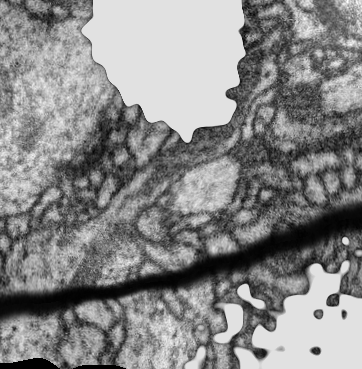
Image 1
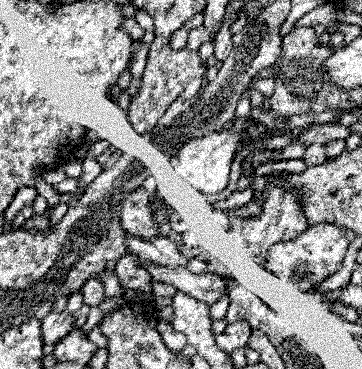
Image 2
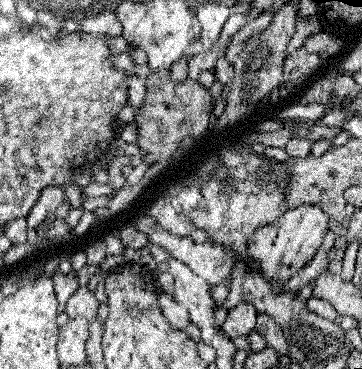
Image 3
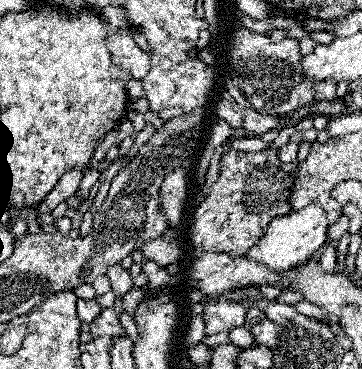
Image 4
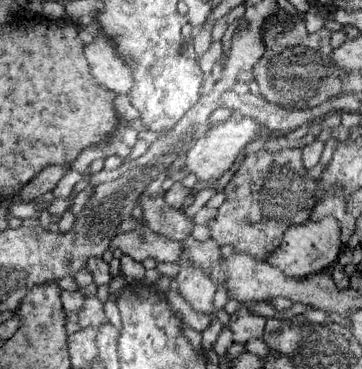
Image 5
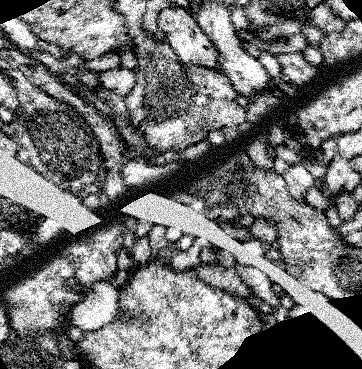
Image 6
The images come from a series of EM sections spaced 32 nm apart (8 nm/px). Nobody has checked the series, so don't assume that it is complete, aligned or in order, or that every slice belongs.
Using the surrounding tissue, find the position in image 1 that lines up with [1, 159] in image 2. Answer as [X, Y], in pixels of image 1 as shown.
[34, 159]

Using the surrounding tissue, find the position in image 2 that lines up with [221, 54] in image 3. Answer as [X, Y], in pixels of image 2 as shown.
[223, 28]

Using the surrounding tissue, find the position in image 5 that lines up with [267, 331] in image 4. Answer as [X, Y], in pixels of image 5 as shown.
[284, 341]

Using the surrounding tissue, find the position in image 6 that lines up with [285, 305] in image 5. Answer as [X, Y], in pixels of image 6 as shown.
[246, 44]

